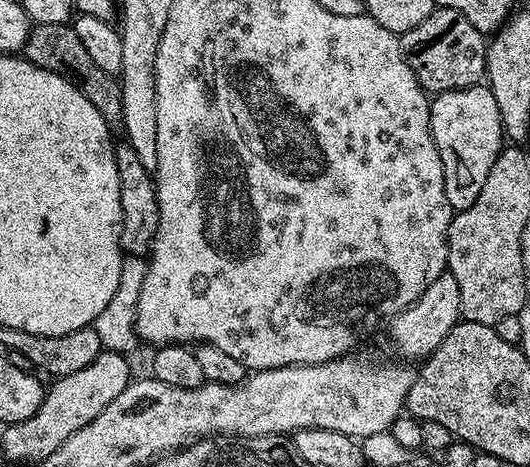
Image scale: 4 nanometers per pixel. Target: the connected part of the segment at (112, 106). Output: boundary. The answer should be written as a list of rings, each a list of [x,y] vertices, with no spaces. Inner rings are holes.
[[[64,22],[36,23],[27,36],[23,57],[31,64],[35,64],[47,72],[55,72],[59,76],[63,76],[63,80],[75,84],[75,88],[79,88],[79,92],[83,92],[83,96],[87,96],[87,100],[91,100],[91,104],[95,104],[95,108],[99,108],[103,120],[110,128],[122,125],[123,92],[120,81],[114,75],[103,72],[103,68],[99,68],[99,64],[95,64],[95,60],[91,60],[87,48],[83,48],[79,36],[75,36],[72,25]]]

